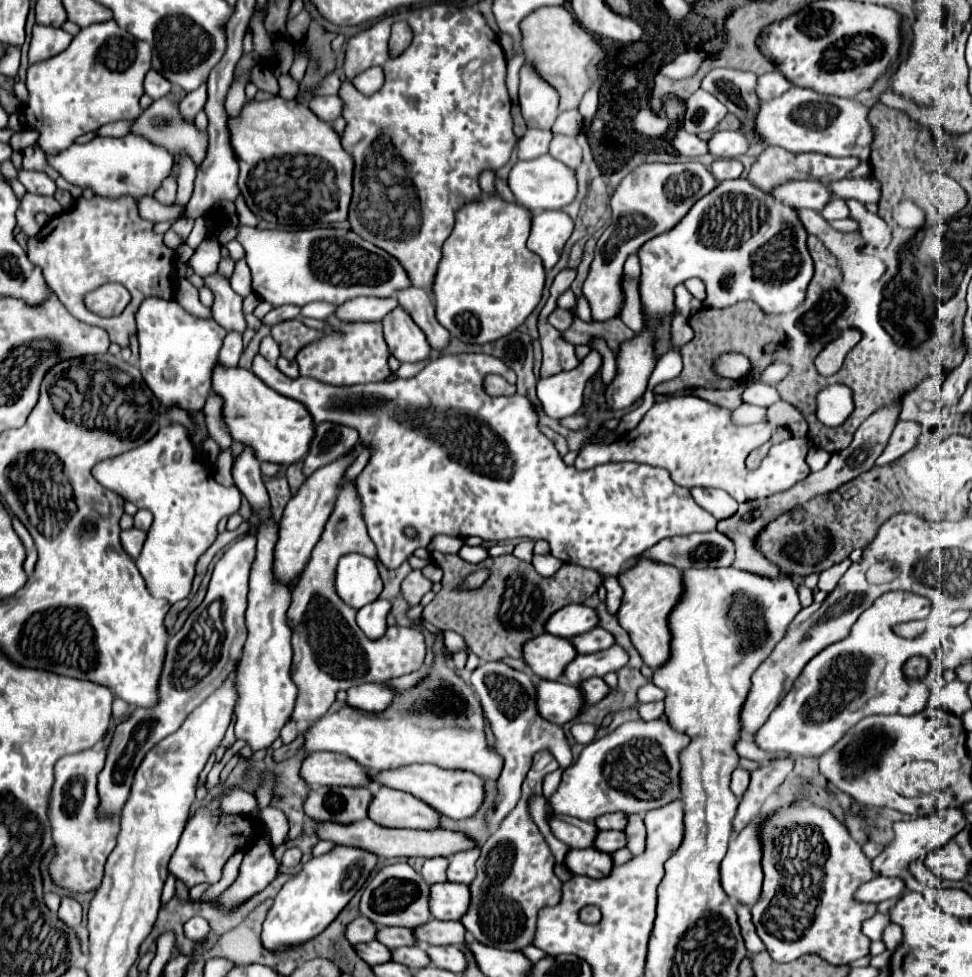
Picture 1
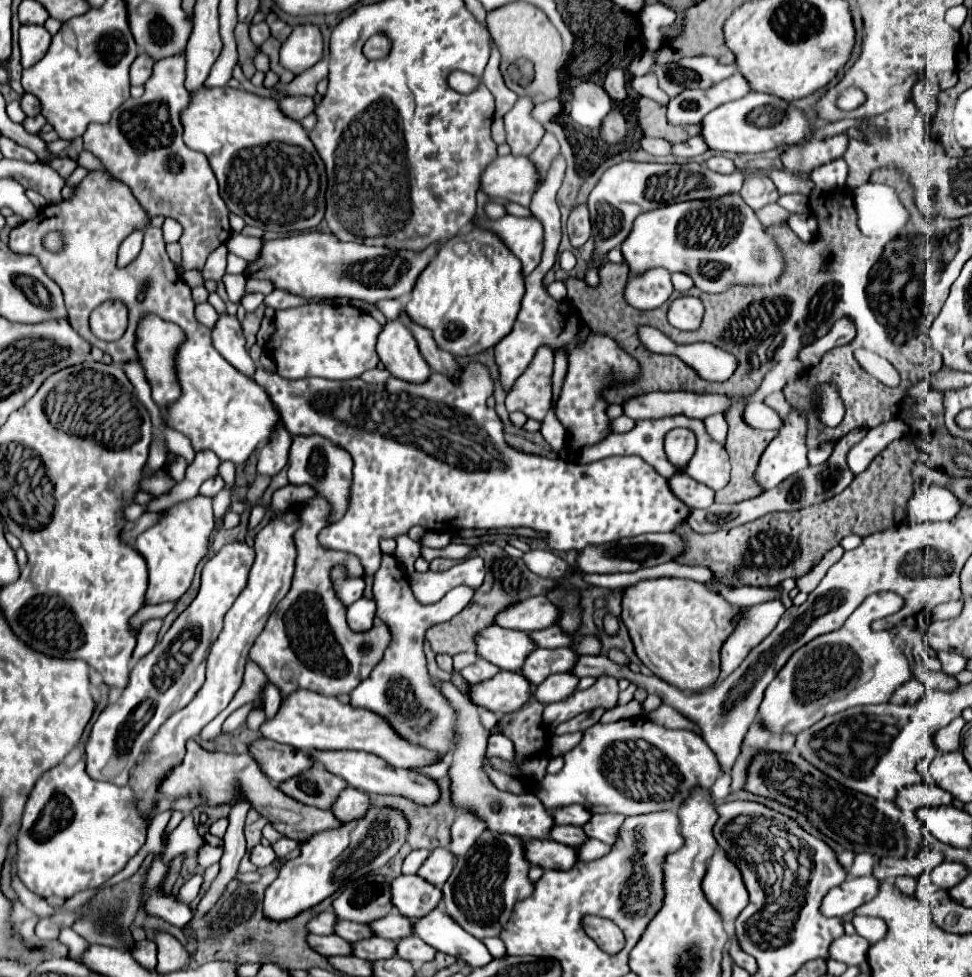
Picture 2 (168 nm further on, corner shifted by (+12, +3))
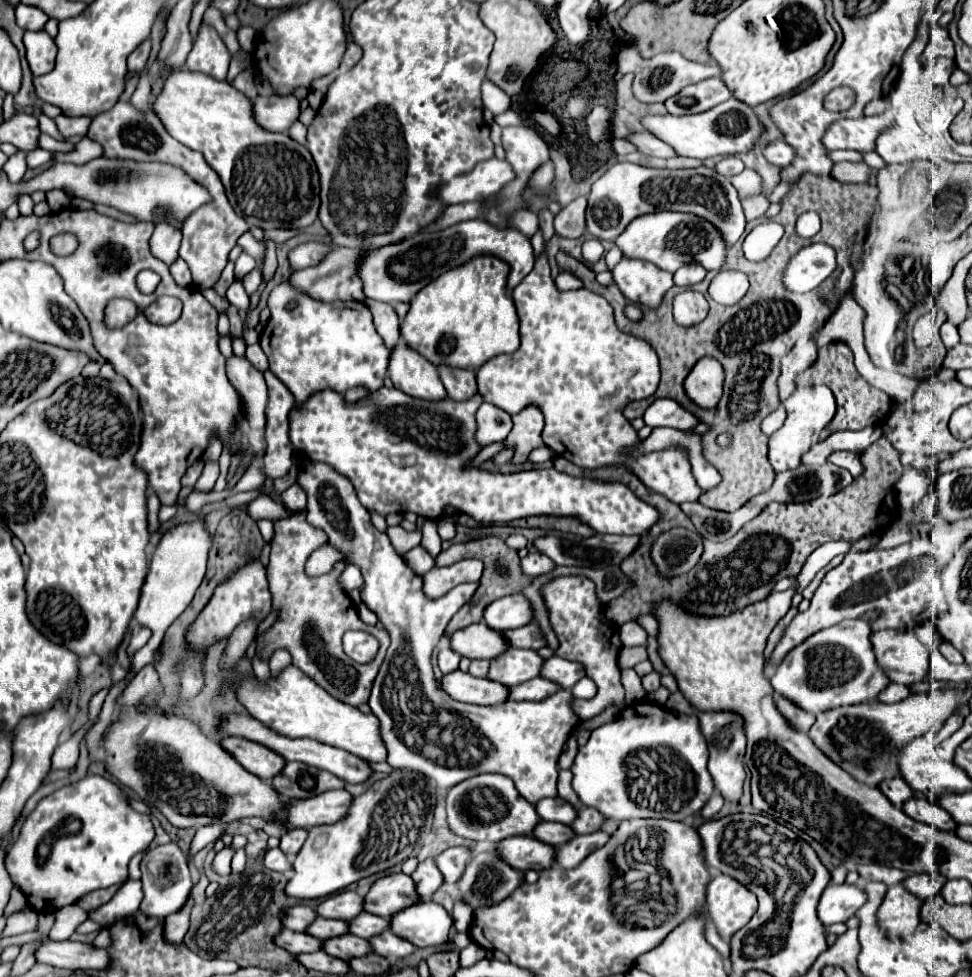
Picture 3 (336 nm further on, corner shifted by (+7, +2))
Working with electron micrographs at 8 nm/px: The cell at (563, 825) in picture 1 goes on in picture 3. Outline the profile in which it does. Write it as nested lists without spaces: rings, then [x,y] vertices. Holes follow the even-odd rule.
[[[478,774],[458,782],[448,792],[446,812],[448,826],[456,836],[468,840],[488,840],[496,844],[512,836],[528,836],[540,824],[536,808],[528,800],[524,800],[516,792],[512,780],[502,774]]]

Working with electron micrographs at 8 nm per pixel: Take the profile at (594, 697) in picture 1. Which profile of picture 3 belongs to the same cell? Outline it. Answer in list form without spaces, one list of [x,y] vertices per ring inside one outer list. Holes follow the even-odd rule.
[[[540,676],[536,680],[528,680],[528,682],[518,684],[516,688],[512,688],[510,700],[544,700],[544,698],[556,694],[558,690],[562,690],[560,684]]]

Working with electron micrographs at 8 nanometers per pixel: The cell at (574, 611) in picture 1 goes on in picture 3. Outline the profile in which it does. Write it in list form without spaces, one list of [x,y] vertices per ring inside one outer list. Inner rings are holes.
[[[522,594],[504,596],[486,608],[484,622],[498,632],[522,628],[522,626],[534,622],[534,608],[532,608],[530,600]]]

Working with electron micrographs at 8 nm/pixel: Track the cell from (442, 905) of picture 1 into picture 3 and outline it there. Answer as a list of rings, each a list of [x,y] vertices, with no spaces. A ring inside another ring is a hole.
[[[404,872],[388,874],[372,884],[372,888],[366,894],[368,900],[368,912],[378,914],[382,918],[392,918],[396,912],[424,902],[424,898],[418,896],[416,884],[410,876]]]

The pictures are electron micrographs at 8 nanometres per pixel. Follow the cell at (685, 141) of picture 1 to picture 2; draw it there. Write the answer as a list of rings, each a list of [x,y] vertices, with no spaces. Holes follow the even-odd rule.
[[[641,139],[639,145],[643,151],[651,155],[669,155],[669,149],[671,149],[671,143],[665,139]]]

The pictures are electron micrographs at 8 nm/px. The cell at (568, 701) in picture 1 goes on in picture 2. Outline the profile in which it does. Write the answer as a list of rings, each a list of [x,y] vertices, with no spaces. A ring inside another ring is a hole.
[[[501,671],[493,679],[487,679],[479,685],[469,685],[467,697],[477,707],[489,709],[497,717],[501,717],[505,713],[521,709],[527,701],[531,701],[531,691],[533,687],[523,675]]]

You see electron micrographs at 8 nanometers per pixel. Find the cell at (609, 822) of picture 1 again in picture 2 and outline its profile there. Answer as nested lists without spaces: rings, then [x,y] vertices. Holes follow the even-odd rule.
[[[571,805],[571,807],[557,807],[551,811],[551,817],[555,819],[555,825],[585,825],[591,817],[591,813],[585,807]]]

